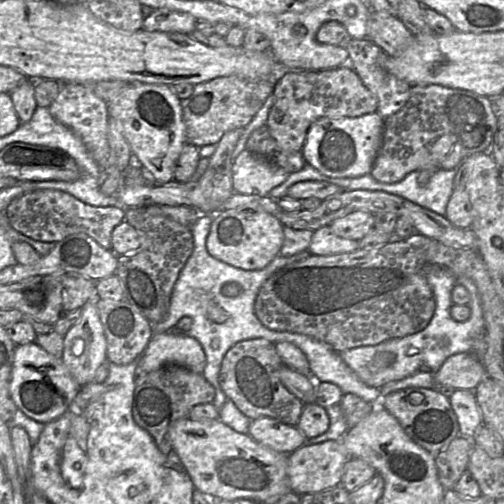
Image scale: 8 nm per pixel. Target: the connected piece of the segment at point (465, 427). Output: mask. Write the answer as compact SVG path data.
M455 389L449 396L449 400L457 417L460 435L473 439L483 424L474 392L467 389Z

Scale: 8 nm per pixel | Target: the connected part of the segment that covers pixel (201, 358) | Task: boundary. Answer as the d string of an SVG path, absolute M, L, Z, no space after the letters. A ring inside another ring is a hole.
M172 332L154 333L139 357L138 367L150 373L167 364L176 364L195 373L203 373L206 355L195 338Z

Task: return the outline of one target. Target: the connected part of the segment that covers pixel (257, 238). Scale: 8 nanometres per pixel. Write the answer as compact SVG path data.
M229 209L213 215L206 247L224 263L243 270L261 270L280 254L284 242L283 225L262 209Z

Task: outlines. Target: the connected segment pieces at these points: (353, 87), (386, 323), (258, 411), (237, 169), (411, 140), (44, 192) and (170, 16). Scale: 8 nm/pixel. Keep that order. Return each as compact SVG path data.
M347 64L321 71L290 71L274 87L274 104L267 127L278 146L287 153L300 152L311 124L322 117L359 117L377 111L377 97Z
M413 234L404 240L391 238L380 247L358 249L327 256L310 255L274 272L256 295L254 310L270 330L304 334L329 344L340 352L376 345L424 330L435 312L435 296L425 276L426 251L431 238Z
M263 338L243 340L233 345L223 357L219 384L227 399L249 419L270 417L296 426L305 404L282 384L280 369L283 365L274 343Z
M244 149L233 160L232 184L234 192L265 197L282 184L289 173L271 160Z
M437 84L413 86L406 104L384 120L381 147L370 173L379 182L396 183L412 171L455 169L468 156L491 150L497 123L498 112L492 98Z
M39 189L14 198L6 208L6 215L15 230L34 240L56 243L69 235L84 233L108 250L112 248L114 228L125 220L122 209L92 206L54 189Z
M160 8L144 19L142 29L149 32L178 32L191 35L198 22L189 13Z

